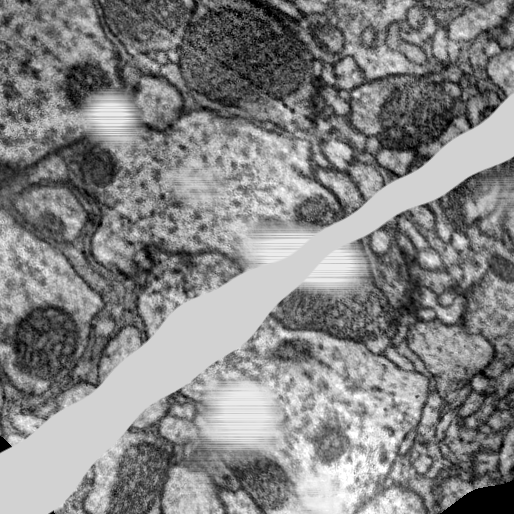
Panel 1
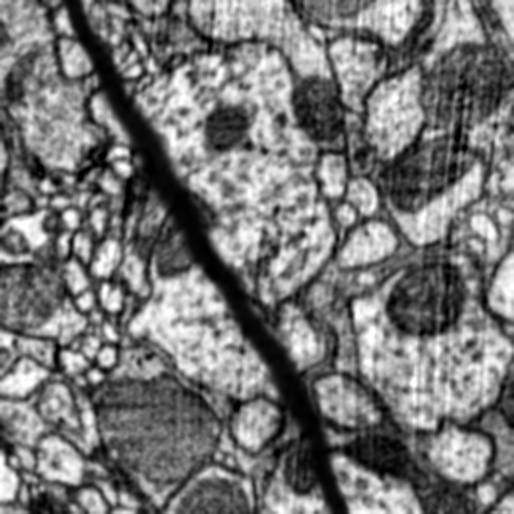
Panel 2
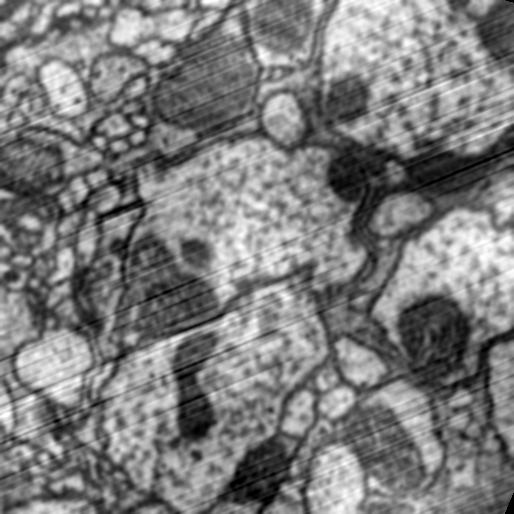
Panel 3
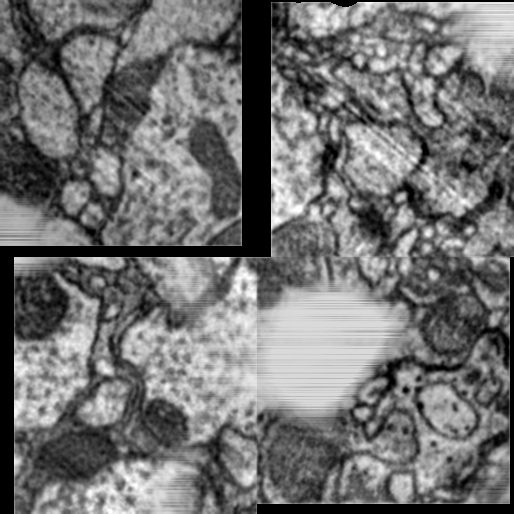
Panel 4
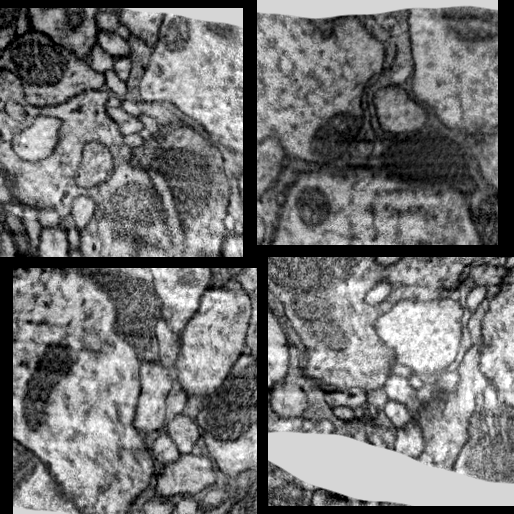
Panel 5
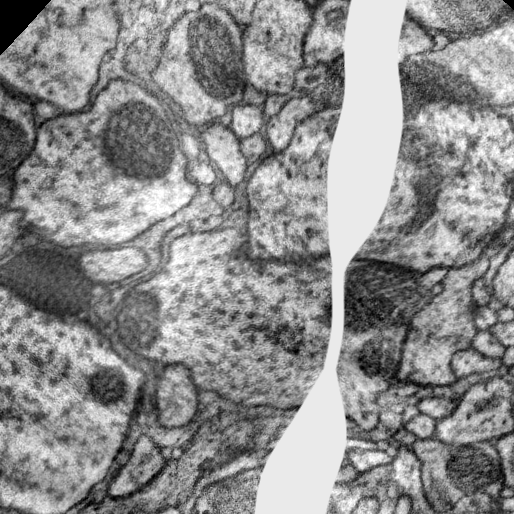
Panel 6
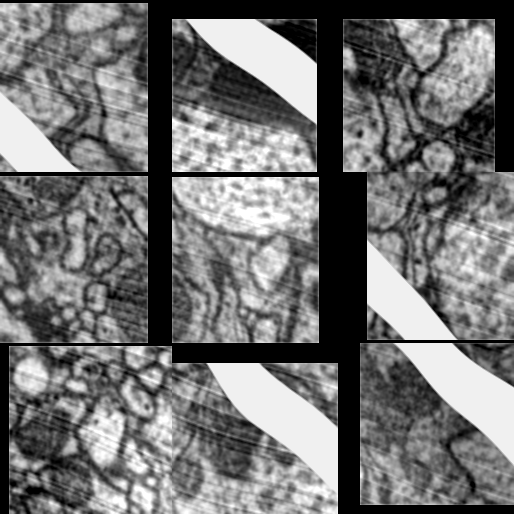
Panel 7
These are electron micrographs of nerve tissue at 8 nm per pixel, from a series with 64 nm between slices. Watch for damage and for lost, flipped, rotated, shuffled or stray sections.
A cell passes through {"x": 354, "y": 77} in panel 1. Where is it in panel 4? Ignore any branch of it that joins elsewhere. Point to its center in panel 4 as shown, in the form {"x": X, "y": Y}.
{"x": 370, "y": 392}

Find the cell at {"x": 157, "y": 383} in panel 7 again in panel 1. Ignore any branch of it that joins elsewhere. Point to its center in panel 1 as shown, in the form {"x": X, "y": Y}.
{"x": 419, "y": 240}

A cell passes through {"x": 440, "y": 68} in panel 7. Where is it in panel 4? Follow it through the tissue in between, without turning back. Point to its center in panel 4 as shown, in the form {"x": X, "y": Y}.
{"x": 50, "y": 116}

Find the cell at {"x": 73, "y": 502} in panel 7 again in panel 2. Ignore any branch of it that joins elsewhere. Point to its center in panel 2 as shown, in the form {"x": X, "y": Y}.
{"x": 31, "y": 301}

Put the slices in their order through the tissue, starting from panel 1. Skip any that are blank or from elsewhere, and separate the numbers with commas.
1, 2, 3, 4, 5, 6, 7

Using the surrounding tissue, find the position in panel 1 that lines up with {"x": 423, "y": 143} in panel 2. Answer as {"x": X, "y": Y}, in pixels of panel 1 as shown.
{"x": 152, "y": 503}

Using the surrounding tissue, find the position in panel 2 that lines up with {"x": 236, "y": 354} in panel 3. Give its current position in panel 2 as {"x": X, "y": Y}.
{"x": 239, "y": 212}

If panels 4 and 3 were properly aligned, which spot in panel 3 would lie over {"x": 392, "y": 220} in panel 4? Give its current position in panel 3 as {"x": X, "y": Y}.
{"x": 64, "y": 300}

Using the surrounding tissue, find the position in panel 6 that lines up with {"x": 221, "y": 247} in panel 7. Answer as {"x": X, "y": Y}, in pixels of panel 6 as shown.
{"x": 226, "y": 419}

